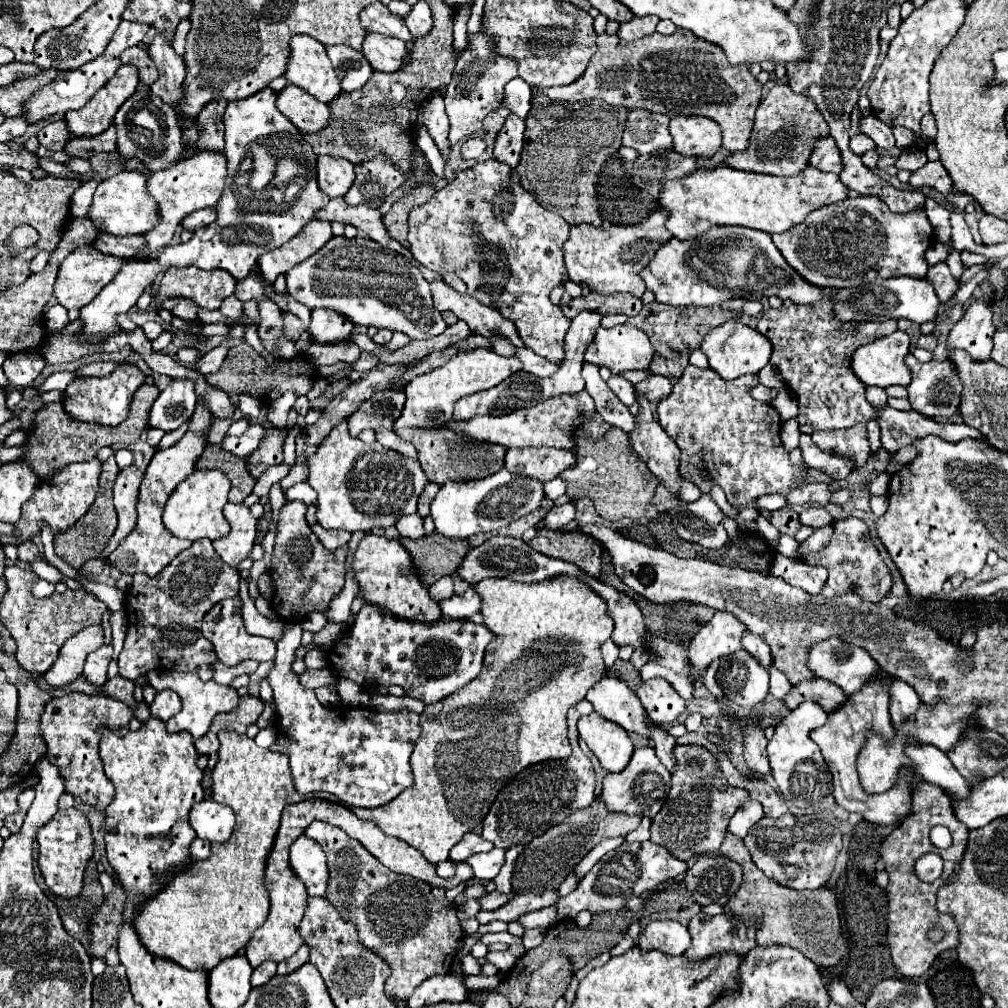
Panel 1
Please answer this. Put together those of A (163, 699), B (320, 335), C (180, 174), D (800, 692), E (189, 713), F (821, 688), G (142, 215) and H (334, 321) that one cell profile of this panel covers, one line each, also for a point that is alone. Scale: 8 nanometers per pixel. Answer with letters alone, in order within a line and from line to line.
A
B H
C
D F
E
G

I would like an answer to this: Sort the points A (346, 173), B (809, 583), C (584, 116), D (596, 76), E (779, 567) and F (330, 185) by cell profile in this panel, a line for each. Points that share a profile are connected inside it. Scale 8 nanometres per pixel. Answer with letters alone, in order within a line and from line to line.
A F
B E
C
D

